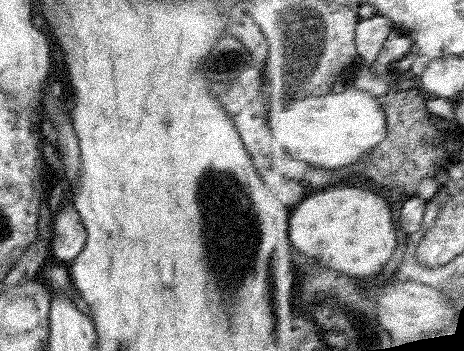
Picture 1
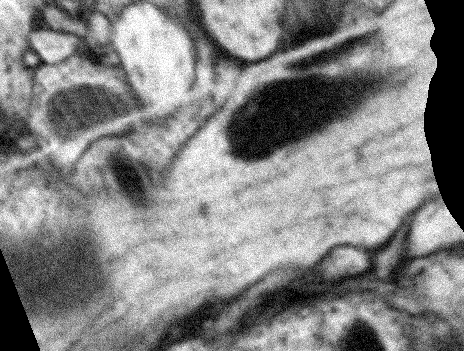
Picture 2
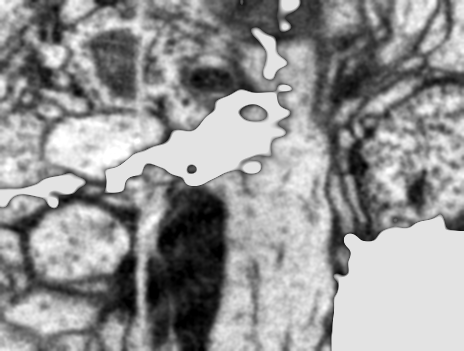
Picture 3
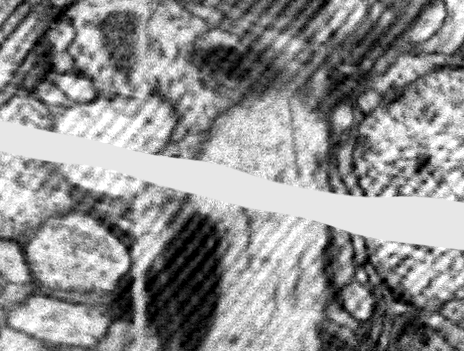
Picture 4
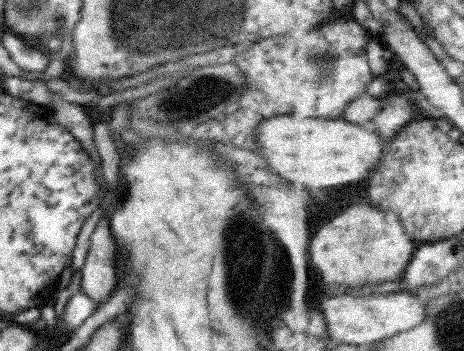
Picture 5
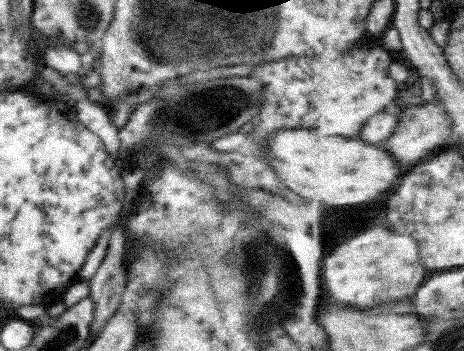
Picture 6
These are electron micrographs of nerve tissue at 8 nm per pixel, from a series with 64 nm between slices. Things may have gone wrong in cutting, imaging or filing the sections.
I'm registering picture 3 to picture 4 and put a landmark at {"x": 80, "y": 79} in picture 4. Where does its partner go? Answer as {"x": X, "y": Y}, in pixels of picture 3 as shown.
{"x": 78, "y": 95}

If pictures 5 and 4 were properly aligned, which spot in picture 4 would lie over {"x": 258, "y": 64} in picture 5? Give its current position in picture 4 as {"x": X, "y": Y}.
{"x": 186, "y": 31}

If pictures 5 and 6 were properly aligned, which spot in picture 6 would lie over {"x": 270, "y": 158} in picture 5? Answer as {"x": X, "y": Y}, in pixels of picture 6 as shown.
{"x": 290, "y": 173}

